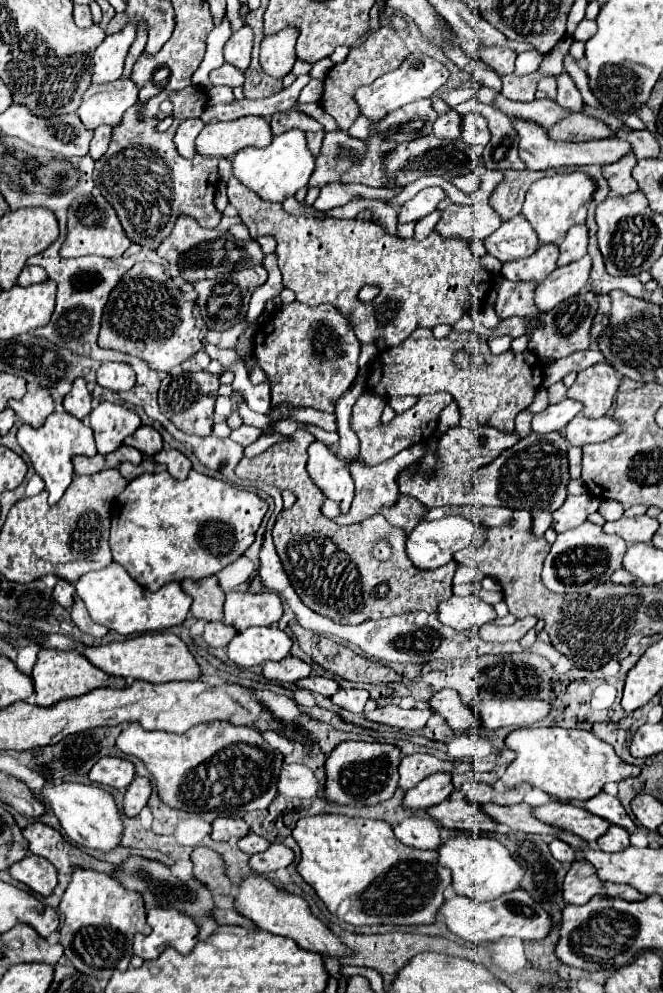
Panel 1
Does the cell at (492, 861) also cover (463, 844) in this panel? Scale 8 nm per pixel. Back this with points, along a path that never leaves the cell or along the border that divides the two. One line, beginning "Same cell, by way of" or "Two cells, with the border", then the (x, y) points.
Same cell, by way of (478, 855)

